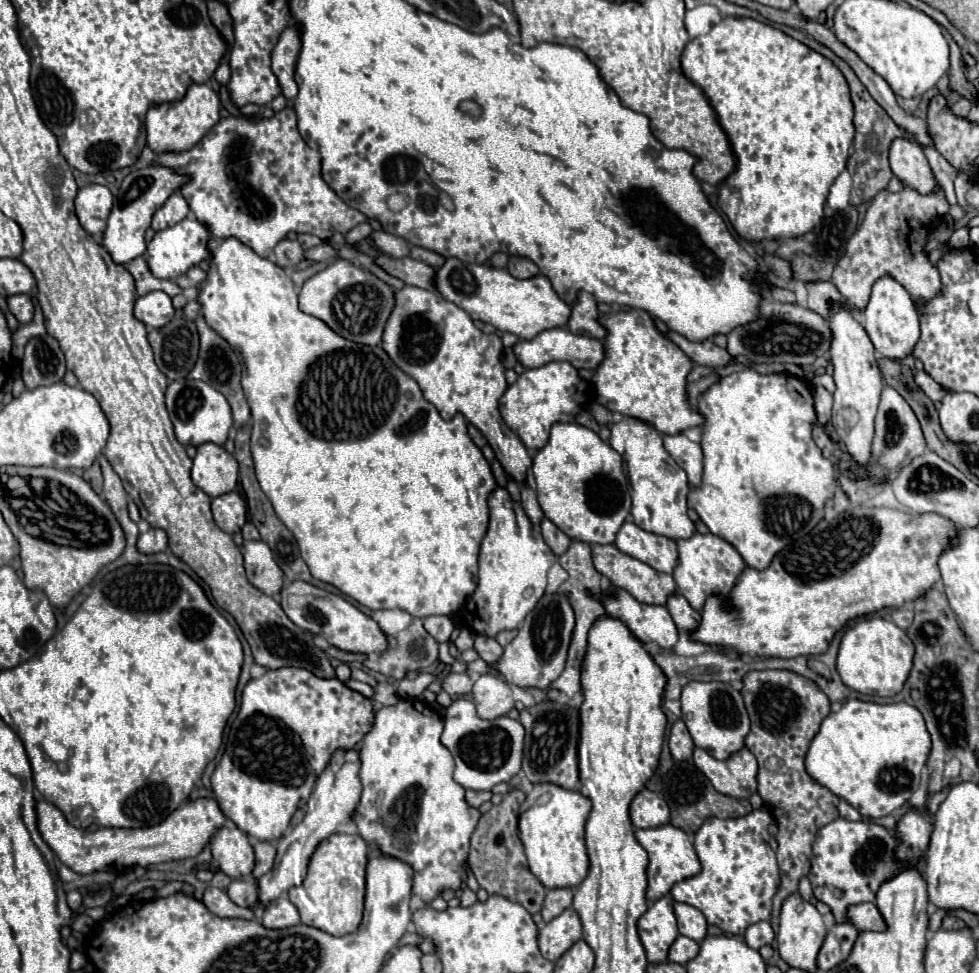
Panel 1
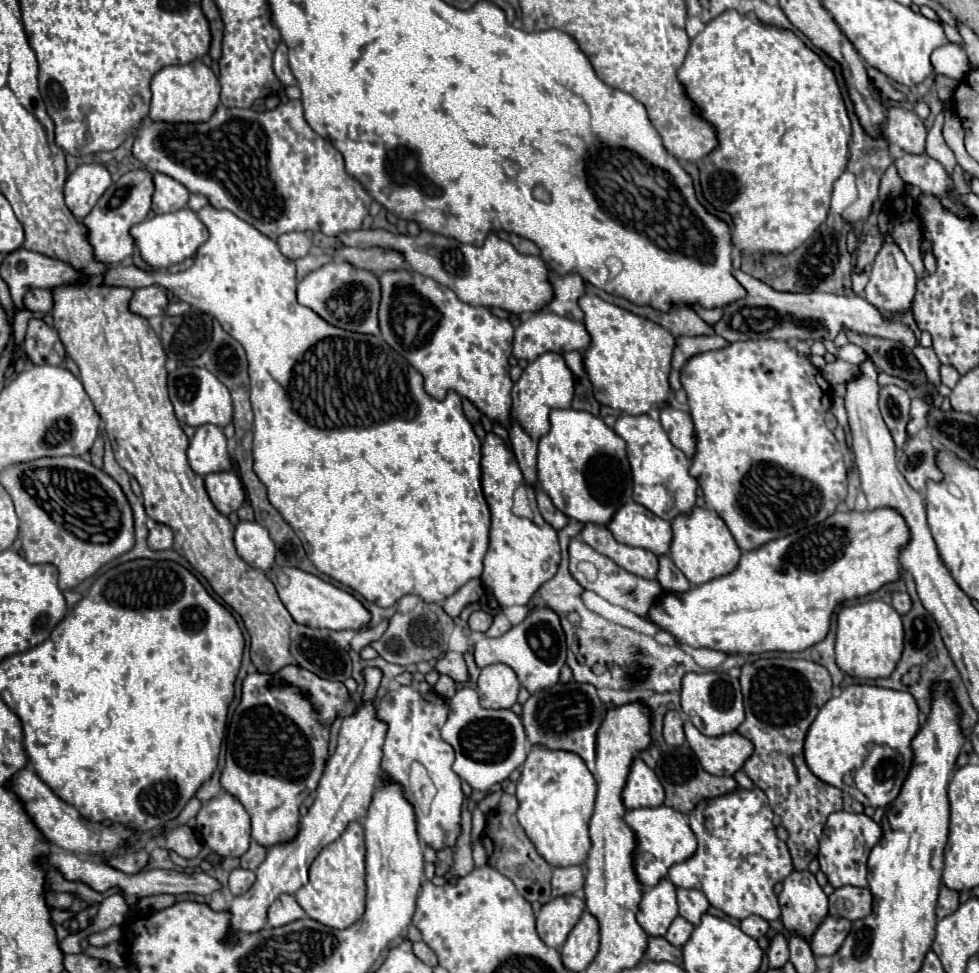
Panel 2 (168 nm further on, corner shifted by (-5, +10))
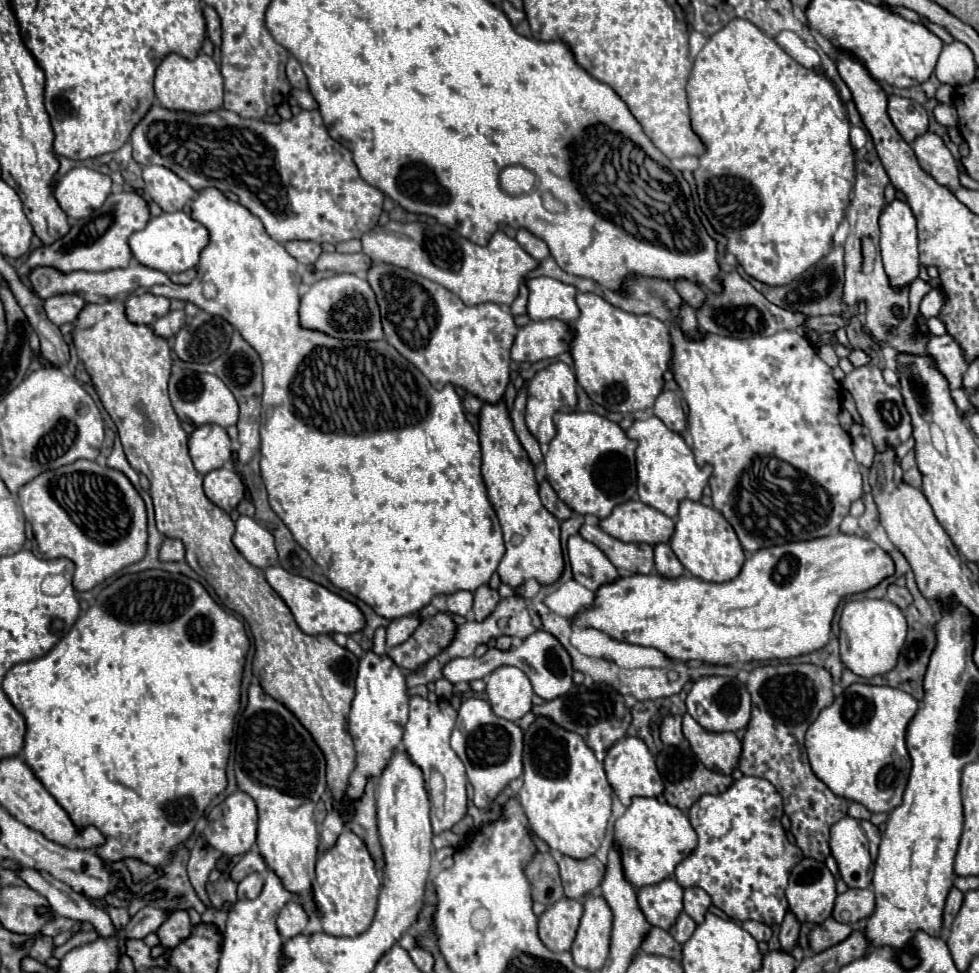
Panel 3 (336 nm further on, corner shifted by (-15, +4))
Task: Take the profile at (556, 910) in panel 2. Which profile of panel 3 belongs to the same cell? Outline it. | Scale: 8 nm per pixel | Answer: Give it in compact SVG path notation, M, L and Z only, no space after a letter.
M561 899L539 917L539 939L551 951L569 951L575 939L583 905L575 899Z

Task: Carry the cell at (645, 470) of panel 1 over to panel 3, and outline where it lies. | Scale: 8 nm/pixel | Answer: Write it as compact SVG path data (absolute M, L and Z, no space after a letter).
M649 417L645 421L635 421L627 429L627 437L639 443L635 451L637 493L645 505L665 513L667 517L677 517L677 507L683 499L699 501L703 487L707 485L707 479L711 475L711 465L705 465L699 469L691 447L685 443L685 439L679 433L667 429L661 419Z

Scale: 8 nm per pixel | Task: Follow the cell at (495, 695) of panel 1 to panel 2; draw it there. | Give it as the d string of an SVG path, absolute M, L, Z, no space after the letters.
M495 663L481 669L477 681L481 707L509 709L517 701L517 691L519 691L519 679L511 667L503 663Z

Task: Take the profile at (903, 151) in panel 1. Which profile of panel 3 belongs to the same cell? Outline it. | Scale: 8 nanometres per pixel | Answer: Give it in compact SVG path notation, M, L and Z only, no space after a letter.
M889 95L887 113L889 113L895 129L907 143L911 143L915 137L919 137L927 131L927 125L929 125L927 111L915 99Z

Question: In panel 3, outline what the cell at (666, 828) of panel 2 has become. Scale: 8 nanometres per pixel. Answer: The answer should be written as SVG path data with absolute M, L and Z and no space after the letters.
M633 797L627 811L613 823L613 843L621 853L625 879L635 887L645 887L673 877L677 863L697 847L697 833L687 815L667 801L657 797Z

